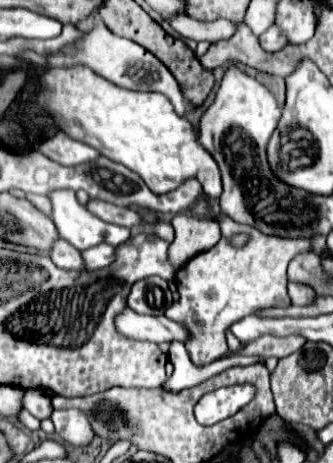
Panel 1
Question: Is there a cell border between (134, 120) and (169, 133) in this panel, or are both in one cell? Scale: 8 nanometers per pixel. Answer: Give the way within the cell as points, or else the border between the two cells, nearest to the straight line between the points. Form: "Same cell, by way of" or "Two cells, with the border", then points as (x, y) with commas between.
Same cell, by way of (152, 141)

